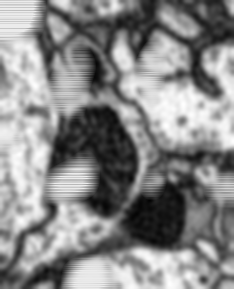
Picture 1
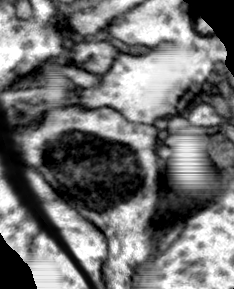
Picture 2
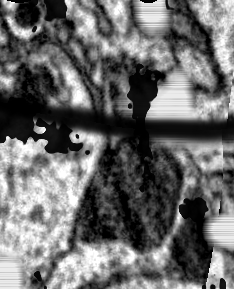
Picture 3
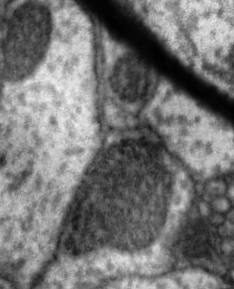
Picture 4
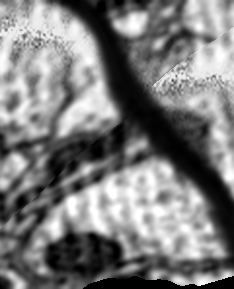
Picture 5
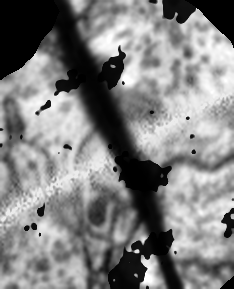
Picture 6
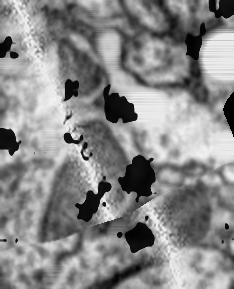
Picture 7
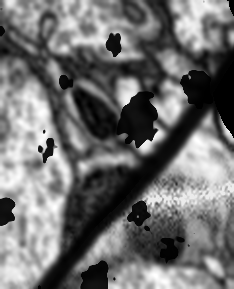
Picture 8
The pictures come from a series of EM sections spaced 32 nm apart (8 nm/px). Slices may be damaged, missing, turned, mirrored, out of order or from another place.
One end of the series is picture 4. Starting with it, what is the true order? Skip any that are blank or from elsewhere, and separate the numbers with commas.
4, 5, 3, 7, 8, 1, 6, 2

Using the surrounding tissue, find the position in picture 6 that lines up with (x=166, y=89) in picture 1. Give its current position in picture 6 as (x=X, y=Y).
(x=50, y=143)

